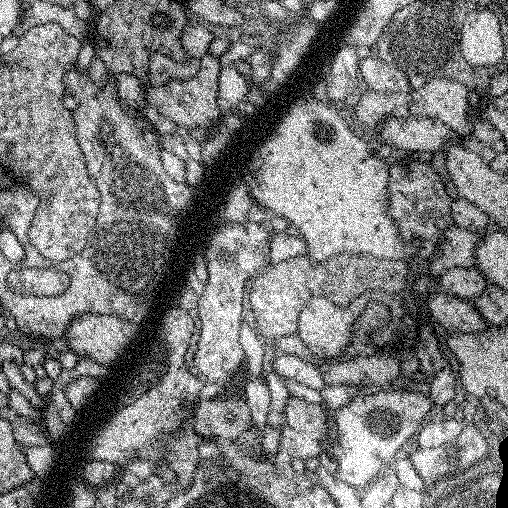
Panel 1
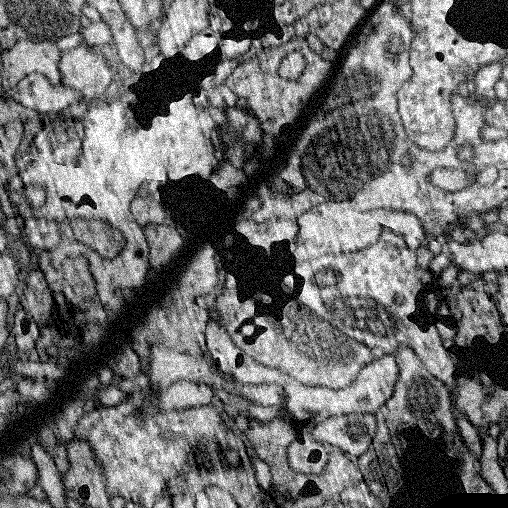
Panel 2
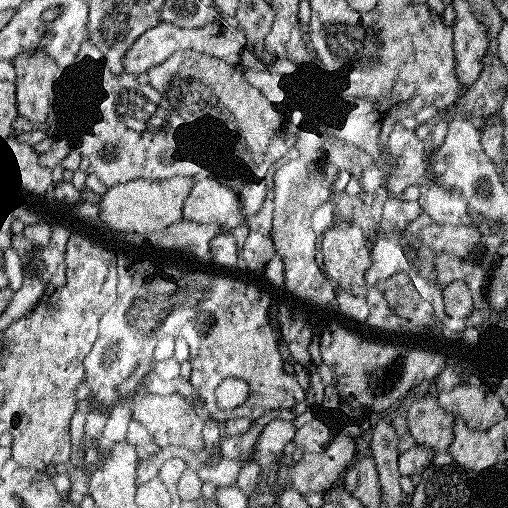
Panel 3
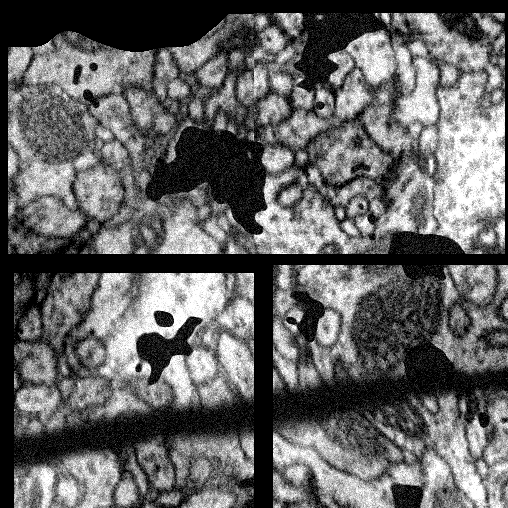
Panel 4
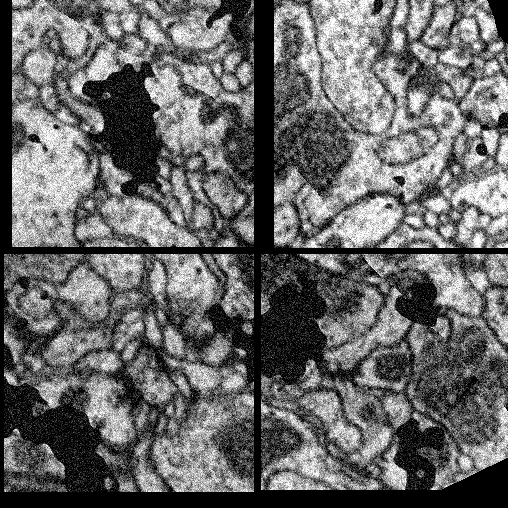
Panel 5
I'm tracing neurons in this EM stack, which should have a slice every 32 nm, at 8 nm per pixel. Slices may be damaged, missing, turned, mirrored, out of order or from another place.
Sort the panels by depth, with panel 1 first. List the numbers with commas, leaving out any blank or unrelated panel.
1, 5, 3, 2, 4

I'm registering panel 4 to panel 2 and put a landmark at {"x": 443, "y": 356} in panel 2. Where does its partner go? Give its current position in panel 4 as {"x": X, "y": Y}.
{"x": 471, "y": 470}

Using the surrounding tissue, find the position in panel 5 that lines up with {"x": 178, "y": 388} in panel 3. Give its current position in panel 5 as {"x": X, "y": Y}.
{"x": 213, "y": 56}

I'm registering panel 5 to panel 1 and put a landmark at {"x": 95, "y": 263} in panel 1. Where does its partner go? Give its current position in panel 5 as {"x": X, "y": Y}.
{"x": 350, "y": 146}

